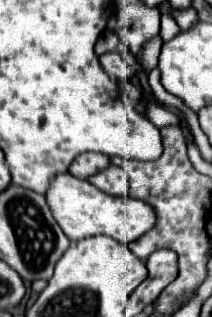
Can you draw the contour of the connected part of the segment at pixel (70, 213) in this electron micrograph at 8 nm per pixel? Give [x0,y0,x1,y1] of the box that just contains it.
[46,173,156,245]

